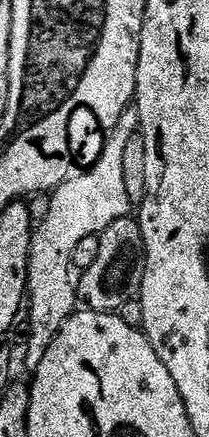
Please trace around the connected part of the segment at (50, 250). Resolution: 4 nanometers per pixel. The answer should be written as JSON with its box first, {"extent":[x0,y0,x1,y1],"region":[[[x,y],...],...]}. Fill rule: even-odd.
{"extent":[27,117,137,372],"region":[[[123,117],[122,120],[118,124],[114,126],[114,128],[110,131],[111,134],[107,138],[107,143],[103,146],[103,151],[99,154],[99,159],[96,160],[95,163],[92,164],[91,167],[88,168],[84,174],[76,173],[74,176],[67,179],[66,182],[62,182],[61,185],[50,195],[51,203],[47,206],[47,215],[43,218],[43,223],[38,223],[37,229],[32,233],[31,236],[31,268],[29,274],[29,310],[31,306],[31,335],[27,338],[27,366],[28,371],[34,372],[37,367],[41,364],[41,360],[45,356],[45,352],[51,347],[52,340],[55,339],[56,334],[58,334],[59,329],[63,327],[63,323],[67,321],[68,318],[71,317],[72,314],[76,313],[77,310],[77,290],[73,285],[73,278],[71,282],[70,274],[73,274],[72,266],[73,259],[77,253],[77,251],[82,247],[83,243],[87,241],[88,238],[92,236],[98,236],[102,234],[105,228],[109,228],[109,224],[113,224],[117,220],[121,220],[122,218],[128,217],[132,213],[133,203],[131,201],[131,197],[129,196],[129,192],[125,192],[125,148],[133,141],[133,135],[136,133],[137,126],[134,121],[130,122],[130,117]]]}

